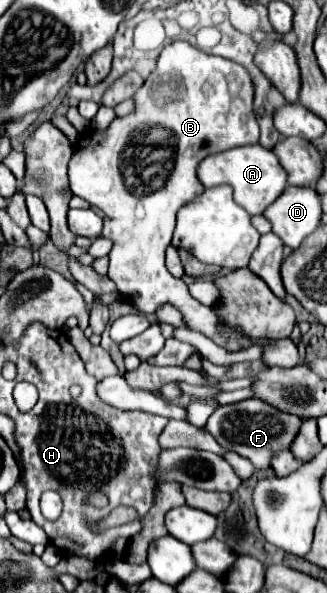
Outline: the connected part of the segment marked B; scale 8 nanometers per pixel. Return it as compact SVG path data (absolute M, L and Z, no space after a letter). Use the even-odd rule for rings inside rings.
M176 40L162 50L156 70L146 78L144 86L134 94L134 100L136 100L134 114L116 118L104 132L86 130L80 134L78 148L68 168L72 194L88 200L92 206L100 208L106 214L102 236L114 240L114 246L108 254L110 256L108 278L116 284L118 292L124 294L124 298L144 314L154 314L156 308L164 302L174 304L182 312L184 322L188 324L190 330L202 332L228 352L244 350L250 344L270 344L270 340L252 342L238 330L222 328L216 314L212 314L208 306L194 300L188 294L184 280L174 278L164 264L164 250L168 248L176 226L176 212L204 192L204 186L196 176L198 164L210 154L224 152L236 146L256 144L260 138L260 128L254 116L254 86L248 70L232 60L200 52L188 42Z

